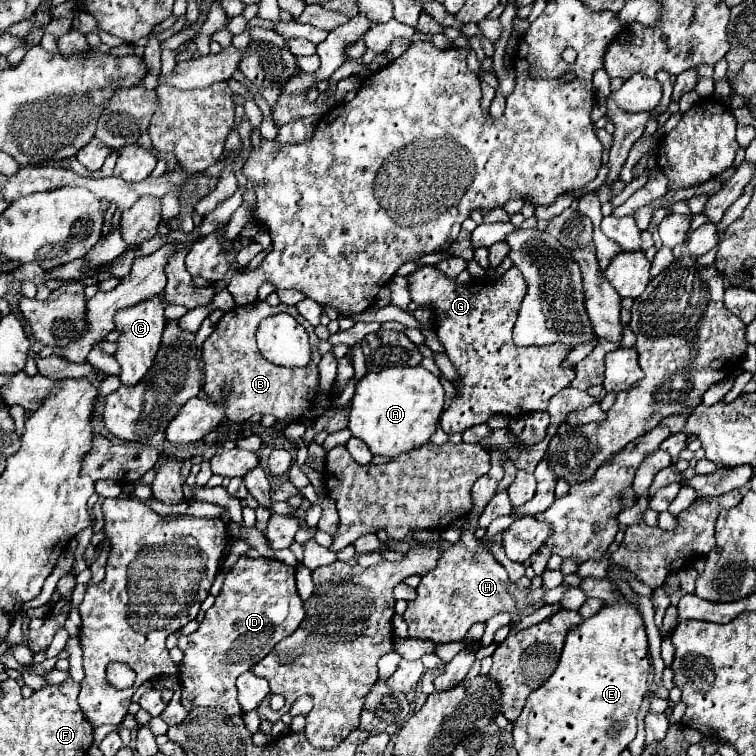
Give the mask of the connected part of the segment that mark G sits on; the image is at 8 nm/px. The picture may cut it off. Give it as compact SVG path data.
M434 265L422 267L408 279L412 301L430 307L436 313L438 339L446 347L446 355L462 381L462 391L440 417L440 425L448 435L486 423L492 415L518 418L532 411L546 411L548 401L570 387L576 371L562 365L572 351L570 345L552 343L544 347L518 347L512 341L520 301L526 295L526 281L516 267L508 269L498 283L481 283L481 287L476 282L459 285L455 280L446 279Z

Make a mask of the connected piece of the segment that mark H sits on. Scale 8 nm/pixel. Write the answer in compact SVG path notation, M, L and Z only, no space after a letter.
M490 451L490 457L492 457L490 471L482 479L478 479L472 487L472 509L468 513L470 517L468 527L464 527L458 543L446 547L438 565L428 575L422 577L420 585L416 587L418 597L408 603L404 621L408 623L408 631L412 639L430 639L434 643L462 641L474 623L488 621L490 617L508 611L512 615L512 625L514 625L520 621L520 617L544 605L542 595L546 589L542 587L538 587L536 591L518 589L508 579L506 569L492 557L488 549L482 547L482 543L474 535L478 527L478 517L486 509L488 501L494 497L496 487L502 479L502 459L506 459L504 453Z

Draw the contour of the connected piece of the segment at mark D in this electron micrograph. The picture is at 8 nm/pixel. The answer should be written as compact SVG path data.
M240 557L236 565L226 575L224 587L220 595L216 597L214 605L206 611L204 621L200 627L186 637L180 637L176 647L184 651L184 659L180 661L180 687L182 687L182 705L190 711L194 707L222 707L226 713L238 715L242 709L236 701L236 679L252 669L258 661L262 661L268 651L286 635L292 635L294 627L304 619L304 605L302 599L296 593L296 579L294 579L294 567L284 565L274 559L248 559Z

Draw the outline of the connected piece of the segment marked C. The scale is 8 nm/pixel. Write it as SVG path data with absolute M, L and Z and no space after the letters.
M162 297L148 299L148 303L138 303L130 309L122 309L122 311L118 311L114 321L116 321L116 331L120 331L118 353L116 353L116 361L122 367L120 381L122 381L122 385L132 387L132 385L138 385L142 381L142 377L146 375L146 371L154 365L154 357L160 349L162 331L166 327Z

